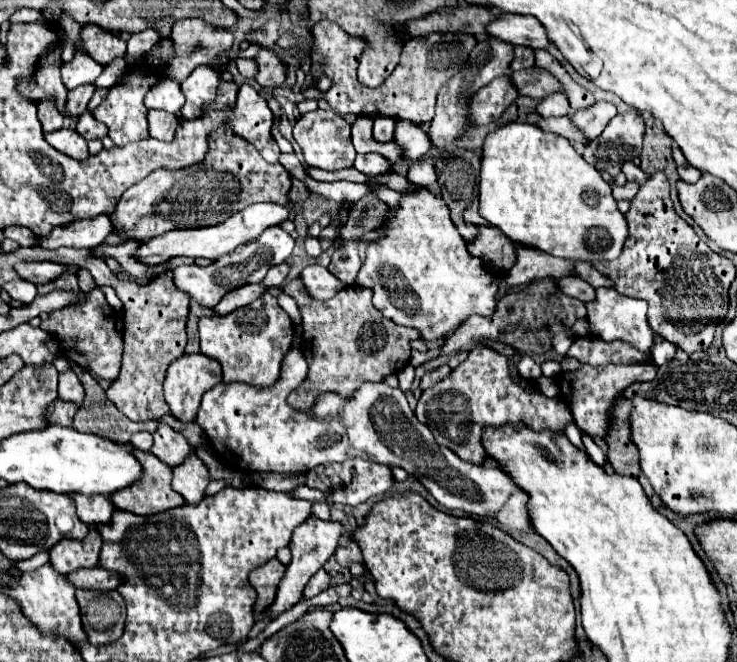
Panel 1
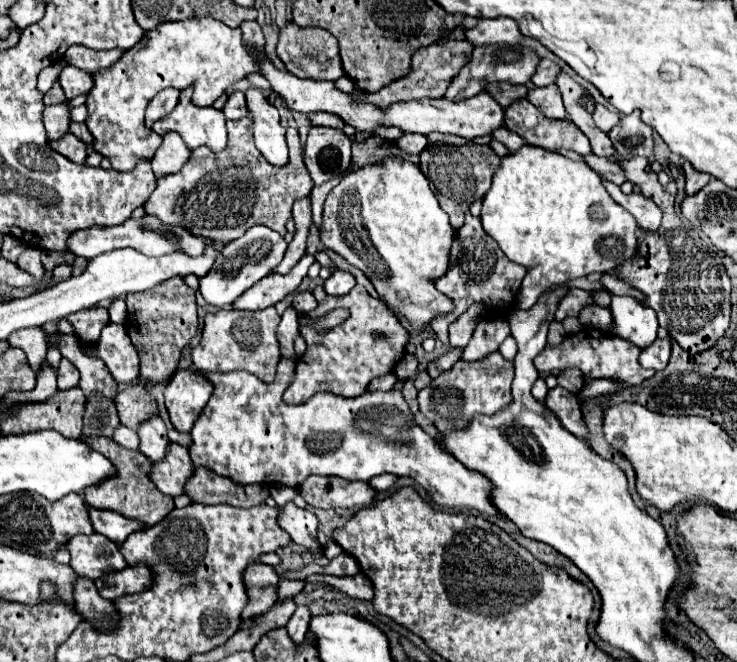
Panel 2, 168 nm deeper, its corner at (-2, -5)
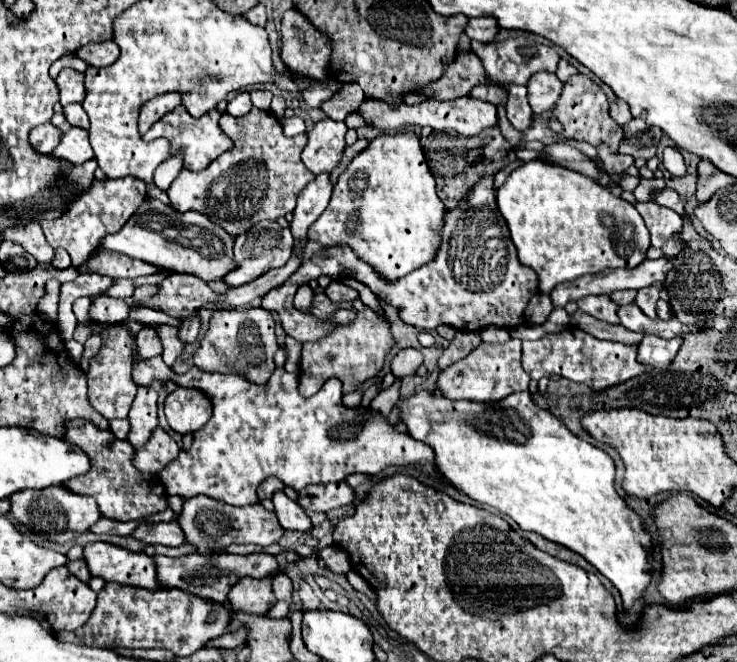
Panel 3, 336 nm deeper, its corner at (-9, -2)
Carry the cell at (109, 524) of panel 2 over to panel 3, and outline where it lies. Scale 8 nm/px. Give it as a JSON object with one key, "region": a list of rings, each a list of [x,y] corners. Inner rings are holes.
{"region":[[[177,521],[169,523],[141,523],[133,533],[133,539],[143,541],[145,545],[169,545],[169,547],[179,547],[183,545],[183,531],[179,529]]]}

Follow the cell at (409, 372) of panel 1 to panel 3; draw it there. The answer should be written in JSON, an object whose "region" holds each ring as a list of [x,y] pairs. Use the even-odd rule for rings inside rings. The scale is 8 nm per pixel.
{"region":[[[401,349],[393,361],[391,361],[391,371],[395,377],[407,377],[407,375],[415,375],[415,371],[421,367],[423,363],[423,355],[417,349]]]}

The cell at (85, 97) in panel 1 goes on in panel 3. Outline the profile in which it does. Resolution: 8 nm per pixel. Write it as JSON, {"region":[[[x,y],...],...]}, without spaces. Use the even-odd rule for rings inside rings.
{"region":[[[47,121],[47,123],[37,125],[35,129],[31,129],[29,139],[31,139],[31,145],[33,145],[39,153],[49,155],[49,153],[55,149],[55,145],[59,145],[59,141],[61,141],[61,131],[59,131],[59,127],[55,127],[51,121]]]}

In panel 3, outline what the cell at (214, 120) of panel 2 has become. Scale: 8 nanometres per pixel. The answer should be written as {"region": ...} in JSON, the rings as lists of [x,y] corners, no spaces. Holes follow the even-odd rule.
{"region":[[[177,105],[171,113],[163,115],[149,133],[143,135],[143,139],[151,141],[151,139],[157,139],[157,137],[165,137],[171,141],[171,147],[173,151],[183,151],[185,155],[185,169],[191,169],[191,171],[201,171],[205,169],[215,157],[219,157],[221,153],[229,151],[233,147],[233,141],[219,129],[219,117],[221,113],[217,109],[213,109],[211,113],[205,113],[203,117],[191,117],[187,113],[187,109],[183,109],[183,105]]]}

